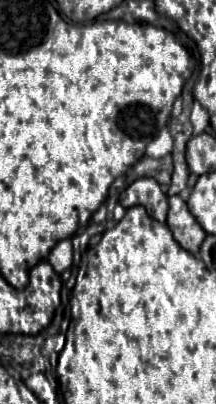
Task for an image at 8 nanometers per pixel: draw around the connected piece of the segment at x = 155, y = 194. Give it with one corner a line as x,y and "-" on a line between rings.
137,178
131,186
127,186
125,192
119,196
119,204
123,208
131,208
141,204
147,214
161,224
167,218
167,194
161,190
157,180
153,178

